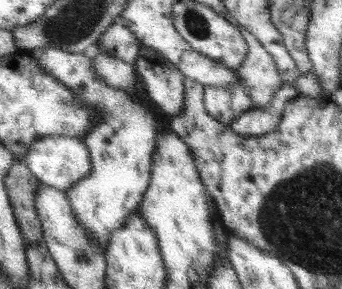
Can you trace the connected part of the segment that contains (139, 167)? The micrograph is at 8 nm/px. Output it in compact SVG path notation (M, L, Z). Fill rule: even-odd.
M54 47L17 52L26 60L37 61L37 65L41 65L41 69L49 71L53 77L63 81L67 87L71 87L83 101L93 103L97 107L97 113L101 115L99 122L93 126L93 130L84 134L82 139L87 145L87 149L89 149L89 155L91 155L92 170L65 194L69 197L71 209L73 209L77 222L81 223L85 227L85 231L91 235L89 239L97 241L97 245L105 251L107 245L111 243L111 232L123 226L123 223L127 221L127 217L138 211L143 195L149 187L151 162L153 161L155 146L159 142L159 134L169 126L169 123L166 118L159 118L159 116L155 116L155 112L145 109L139 102L135 101L133 96L107 86L107 83L95 73L90 52L83 54L67 53Z

